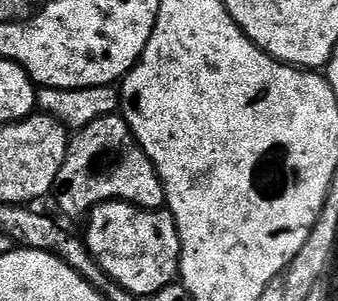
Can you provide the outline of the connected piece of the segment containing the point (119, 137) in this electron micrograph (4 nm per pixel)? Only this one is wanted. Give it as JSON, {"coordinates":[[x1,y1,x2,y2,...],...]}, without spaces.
{"coordinates":[[123,116,99,118,68,142,68,154,56,176,54,198,68,217,80,217,107,201,128,201,139,209,165,208,164,185]]}

